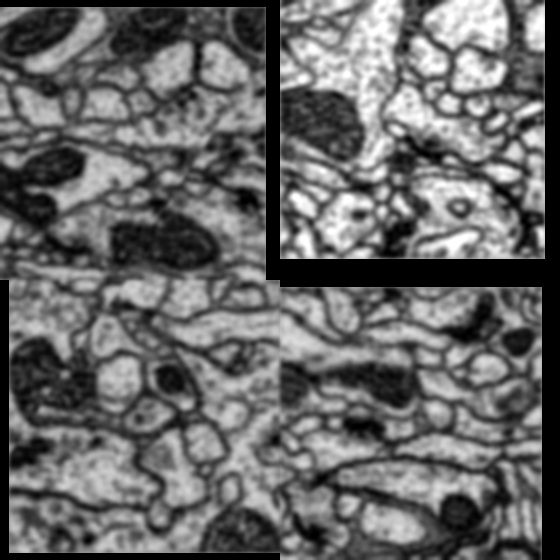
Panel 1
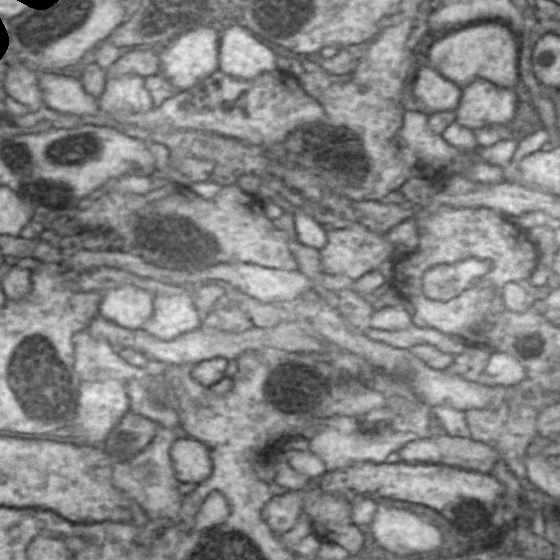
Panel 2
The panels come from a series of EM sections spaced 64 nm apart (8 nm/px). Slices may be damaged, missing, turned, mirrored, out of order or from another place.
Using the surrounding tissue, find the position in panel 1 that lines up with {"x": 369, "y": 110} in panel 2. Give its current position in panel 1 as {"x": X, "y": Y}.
{"x": 360, "y": 80}

